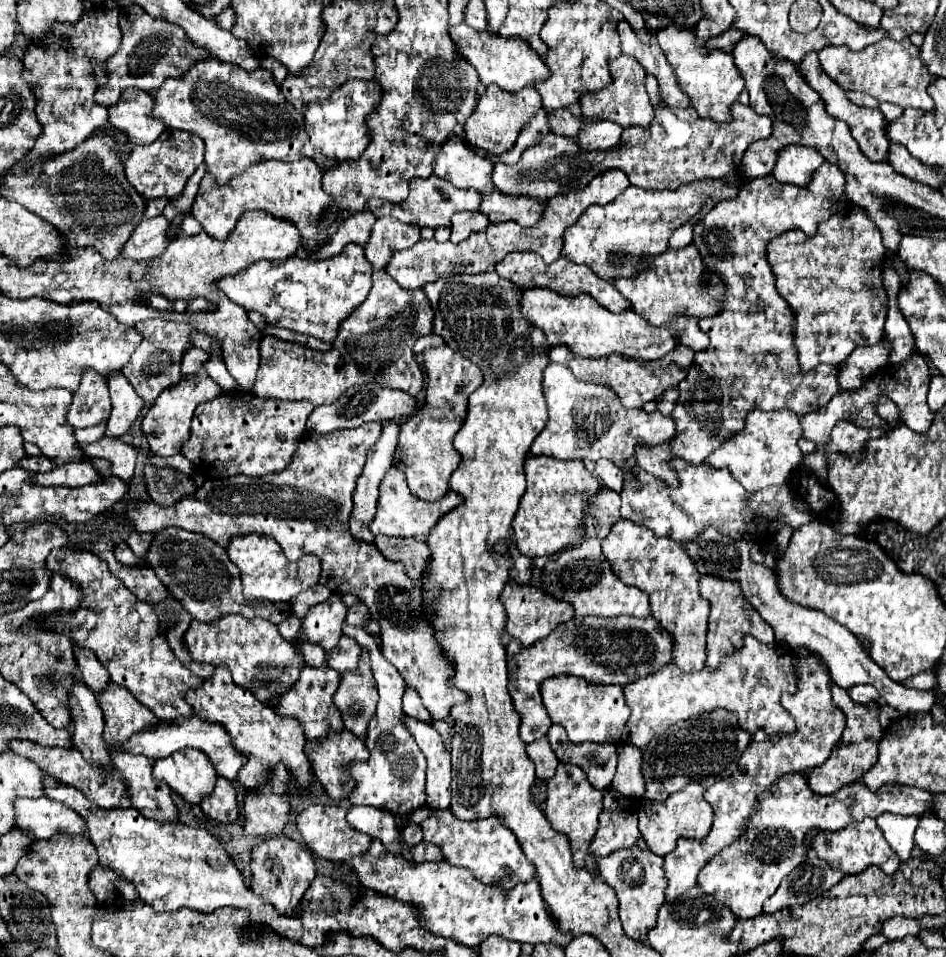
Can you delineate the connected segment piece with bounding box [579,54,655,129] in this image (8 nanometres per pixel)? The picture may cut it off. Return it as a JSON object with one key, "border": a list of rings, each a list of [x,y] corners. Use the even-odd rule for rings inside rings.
{"border":[[[621,54],[611,61],[609,67],[611,77],[613,77],[613,85],[609,89],[603,89],[599,93],[587,93],[579,105],[583,111],[583,117],[589,119],[607,119],[613,121],[621,127],[631,127],[631,125],[641,125],[647,129],[647,125],[651,125],[651,117],[655,117],[655,109],[649,101],[649,95],[645,91],[645,69],[641,64],[631,56]]]}

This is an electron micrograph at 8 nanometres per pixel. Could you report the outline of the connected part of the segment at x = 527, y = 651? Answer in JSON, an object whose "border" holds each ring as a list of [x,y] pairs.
{"border":[[[575,617],[567,623],[557,625],[549,637],[539,639],[531,647],[523,647],[519,641],[507,645],[507,667],[509,667],[509,693],[515,709],[521,715],[521,739],[531,743],[547,735],[551,719],[545,713],[539,685],[547,677],[575,675],[597,685],[627,685],[641,677],[659,671],[671,661],[673,643],[667,631],[653,619],[637,617]]]}

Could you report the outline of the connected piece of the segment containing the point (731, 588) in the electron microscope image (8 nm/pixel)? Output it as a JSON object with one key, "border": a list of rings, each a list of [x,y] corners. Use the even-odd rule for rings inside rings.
{"border":[[[701,575],[699,589],[701,597],[711,603],[709,631],[707,631],[707,663],[705,663],[707,669],[717,669],[723,663],[723,657],[727,657],[727,653],[733,653],[735,649],[739,649],[739,645],[743,645],[745,635],[775,641],[771,625],[767,625],[767,621],[763,621],[759,613],[751,609],[751,603],[747,601],[747,597],[743,597],[743,593],[739,593],[739,585],[735,585],[735,581],[719,581],[717,577]]]}

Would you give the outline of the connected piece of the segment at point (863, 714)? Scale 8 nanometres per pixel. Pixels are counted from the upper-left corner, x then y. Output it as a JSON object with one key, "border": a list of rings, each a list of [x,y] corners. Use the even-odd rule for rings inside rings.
{"border":[[[831,682],[831,692],[834,703],[847,715],[847,725],[845,725],[841,739],[835,743],[835,749],[831,751],[829,759],[821,767],[815,767],[807,775],[809,787],[819,795],[831,795],[831,793],[839,791],[841,787],[845,787],[853,781],[859,781],[863,777],[863,773],[877,761],[877,743],[883,737],[883,731],[877,721],[877,705],[875,703],[871,703],[871,705],[855,703],[846,690],[833,682]]]}

